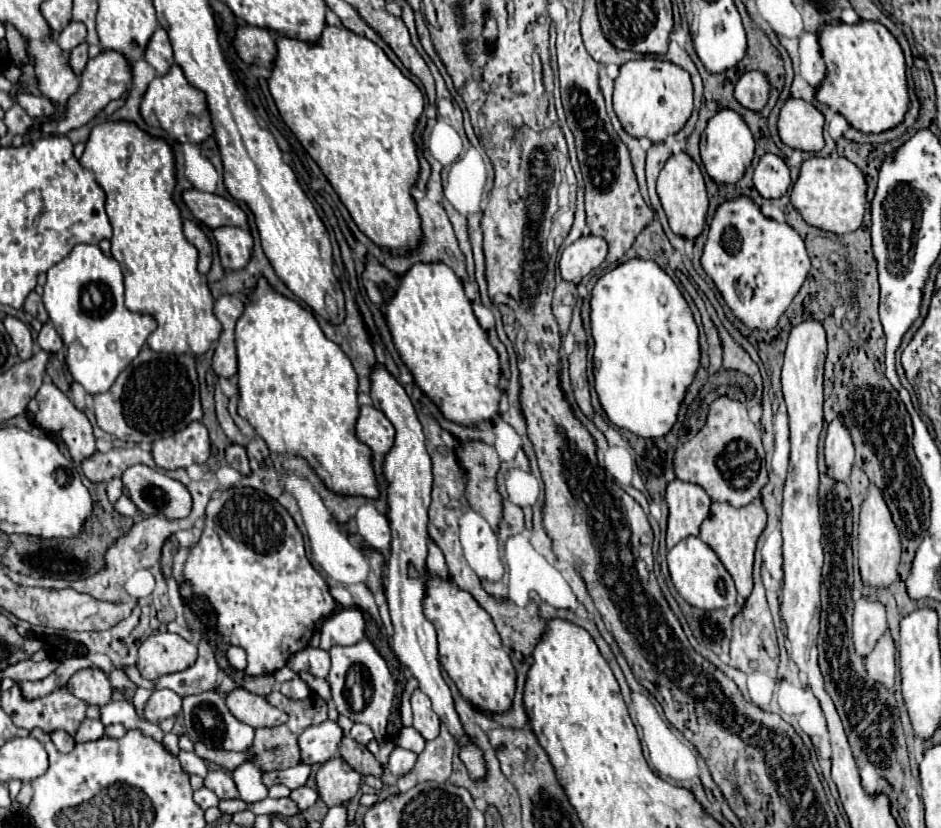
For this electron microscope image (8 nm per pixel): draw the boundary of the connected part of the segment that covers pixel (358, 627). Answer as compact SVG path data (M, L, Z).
M355 607L343 609L327 617L321 625L321 647L329 649L331 645L353 645L363 639L365 621L363 613Z

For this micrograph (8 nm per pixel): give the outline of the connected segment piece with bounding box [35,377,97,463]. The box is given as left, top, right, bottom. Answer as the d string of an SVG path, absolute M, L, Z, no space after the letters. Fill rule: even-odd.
M49 377L43 381L43 385L41 385L41 389L37 391L35 399L37 399L37 403L39 403L39 411L35 413L35 421L37 421L43 429L57 433L57 435L65 441L65 445L69 447L69 453L71 453L71 457L73 457L75 463L81 463L81 461L85 461L85 459L89 459L91 455L97 453L95 435L93 435L93 429L91 429L91 423L89 423L87 415L85 415L83 411L77 411L75 405L71 403L71 399L69 399L65 393L61 393L61 391L53 385L53 381L51 381Z

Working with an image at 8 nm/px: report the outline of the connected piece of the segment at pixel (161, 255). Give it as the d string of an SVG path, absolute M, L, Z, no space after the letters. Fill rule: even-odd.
M105 121L91 129L79 163L93 173L107 197L105 209L113 227L111 255L119 261L125 275L125 305L129 311L153 313L157 319L157 329L149 335L147 345L163 353L191 351L193 355L203 355L219 337L221 323L213 315L213 295L209 285L197 271L197 249L185 239L181 211L173 201L177 185L173 147L163 137L153 137L139 129L133 121Z

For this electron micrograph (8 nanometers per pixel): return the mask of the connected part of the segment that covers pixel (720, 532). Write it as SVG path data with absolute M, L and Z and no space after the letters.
M713 503L711 505L711 515L707 521L701 525L699 537L717 553L725 569L731 573L737 593L741 599L747 599L753 589L753 553L755 553L755 543L759 535L763 533L767 525L767 513L763 507L757 507L755 503L749 503L747 507L735 509L727 503Z

